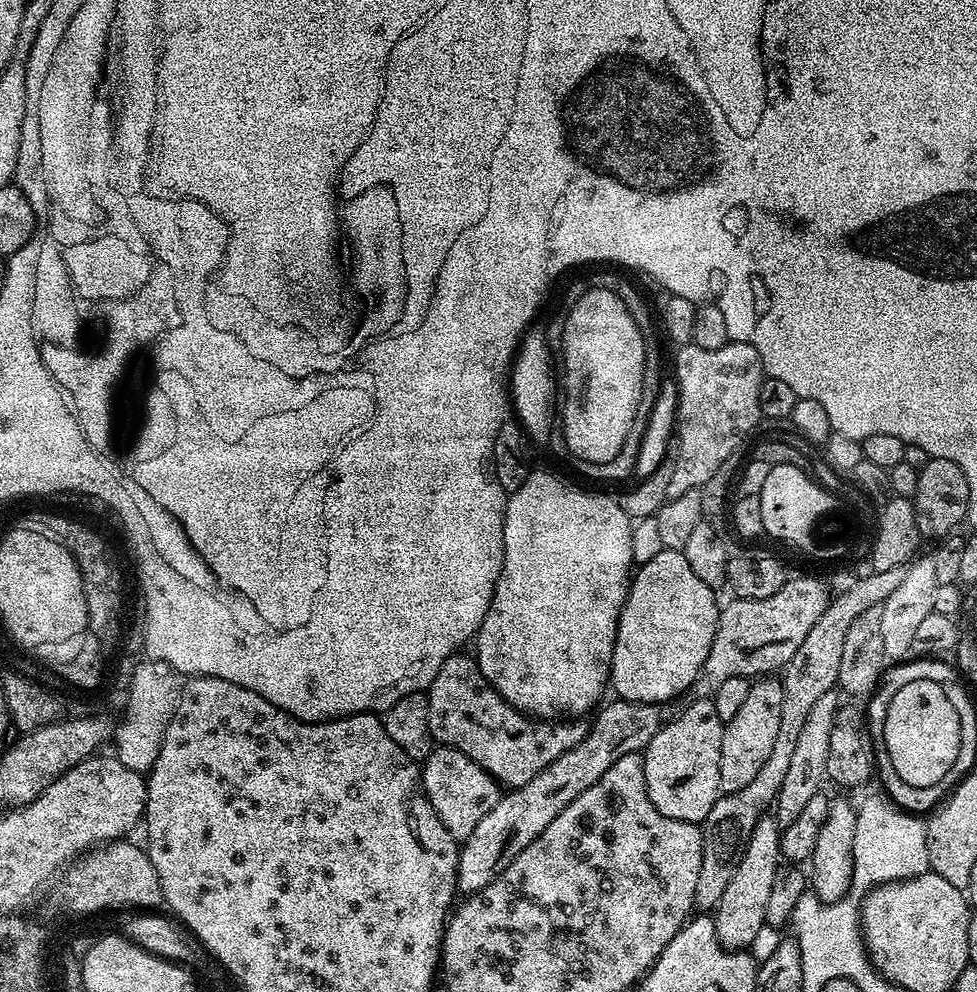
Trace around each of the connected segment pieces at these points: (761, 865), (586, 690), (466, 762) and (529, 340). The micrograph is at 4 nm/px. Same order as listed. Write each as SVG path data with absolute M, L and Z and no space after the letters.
M766 814L754 826L752 836L746 842L734 875L726 885L726 891L716 903L714 919L716 933L720 943L729 950L744 950L754 942L754 934L766 926L766 901L770 898L770 889L774 886L774 870L782 863L780 854L780 833L782 829L776 823L776 817Z
M529 471L526 482L522 482L522 486L518 486L518 490L508 496L508 505L504 511L504 565L496 583L494 598L490 602L490 610L486 610L486 618L482 618L482 626L474 637L474 659L486 682L490 682L490 686L494 686L494 690L498 690L498 694L502 694L506 702L510 702L510 706L514 706L524 715L551 721L557 718L576 718L584 714L580 712L586 711L587 708L595 709L601 703L600 695L603 694L604 688L606 692L612 671L616 625L620 622L620 615L628 597L630 577L634 572L630 554L632 525L633 521L622 510L619 499L611 500L610 497L599 496L596 492L571 488L548 472Z
M433 747L427 760L423 761L422 779L430 806L434 806L442 826L446 826L446 830L450 830L458 842L474 834L474 826L478 826L478 822L482 822L482 818L494 810L502 795L501 785L491 774L482 770L478 762L466 758L466 754L453 748Z
M534 324L524 333L517 349L516 359L510 373L510 400L517 421L523 431L540 444L547 443L549 434L554 427L552 421L552 406L554 404L554 372L552 370L554 355L546 342L544 326Z

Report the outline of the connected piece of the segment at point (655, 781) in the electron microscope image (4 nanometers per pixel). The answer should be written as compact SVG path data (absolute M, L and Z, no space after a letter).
M711 698L692 700L689 705L654 734L642 755L650 802L654 802L666 818L699 825L722 794L718 782L718 758L725 721L718 718L718 710L714 710Z

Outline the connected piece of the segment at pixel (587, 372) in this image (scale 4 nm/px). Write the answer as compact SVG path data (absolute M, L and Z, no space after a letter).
M589 287L588 292L584 292L572 304L572 309L567 309L567 318L565 322L565 332L562 338L562 360L564 360L564 421L562 427L564 429L566 445L569 447L571 455L586 462L604 463L610 462L618 450L622 449L622 444L626 439L627 431L630 430L631 423L634 419L635 411L638 407L639 396L642 394L642 374L644 364L644 340L642 334L635 325L634 319L630 316L626 306L622 304L622 298L618 298L618 294L614 294L605 288Z

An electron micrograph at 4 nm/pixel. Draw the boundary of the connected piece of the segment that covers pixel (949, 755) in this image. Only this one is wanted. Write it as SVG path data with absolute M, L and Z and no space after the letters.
M908 684L908 688L892 700L886 747L888 752L892 752L892 760L896 760L896 768L900 768L900 776L904 776L904 780L912 780L912 784L932 784L932 780L940 780L940 776L944 776L944 768L956 761L956 712L952 712L952 704L944 700L944 692L940 692L936 684Z

